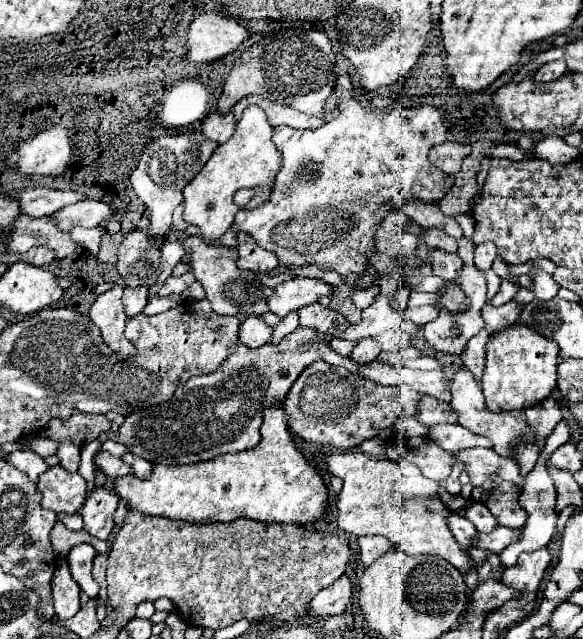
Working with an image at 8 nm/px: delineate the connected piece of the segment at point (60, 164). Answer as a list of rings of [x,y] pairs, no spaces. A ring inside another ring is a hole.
[[[60,125],[44,127],[16,147],[18,171],[24,175],[60,175],[72,159],[68,131]]]

